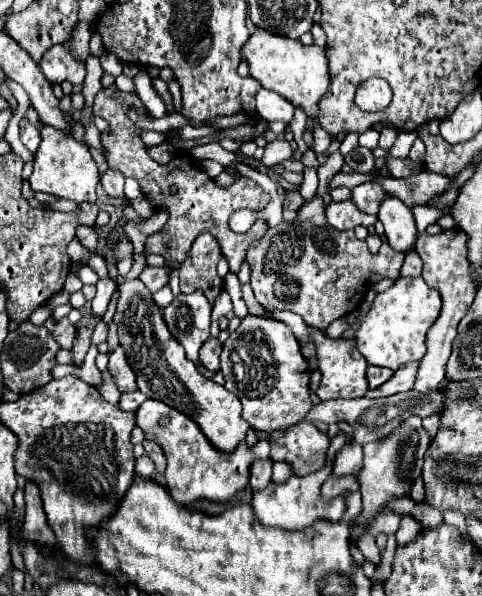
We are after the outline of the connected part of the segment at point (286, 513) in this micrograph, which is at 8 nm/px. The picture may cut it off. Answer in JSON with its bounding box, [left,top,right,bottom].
[251,431,347,529]

